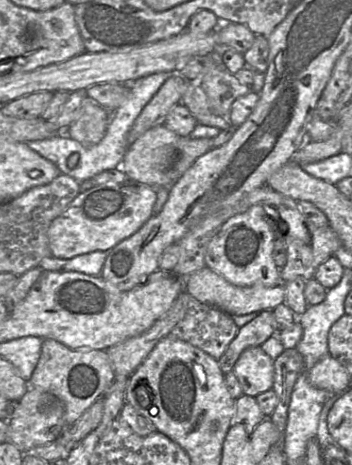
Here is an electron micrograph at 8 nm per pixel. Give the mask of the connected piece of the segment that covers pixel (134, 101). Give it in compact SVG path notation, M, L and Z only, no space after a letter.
M159 72L138 78L127 85L128 94L124 102L116 109L111 116L106 133L102 140L94 146L85 147L73 140L67 133L62 132L51 138L26 142L27 145L43 158L54 163L61 174L68 175L78 182L82 182L80 192L84 192L96 186L92 180L100 173L121 168L123 158L128 149L129 132L147 103L158 92L161 86L169 79L173 72Z

